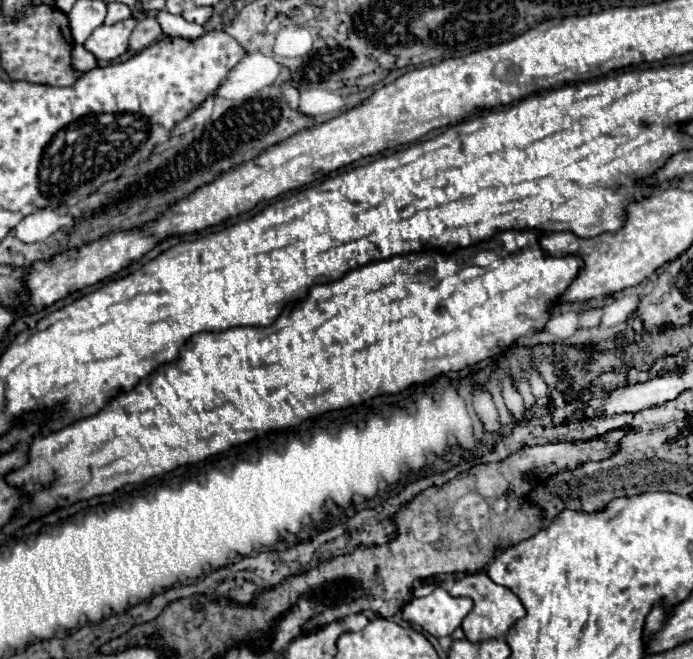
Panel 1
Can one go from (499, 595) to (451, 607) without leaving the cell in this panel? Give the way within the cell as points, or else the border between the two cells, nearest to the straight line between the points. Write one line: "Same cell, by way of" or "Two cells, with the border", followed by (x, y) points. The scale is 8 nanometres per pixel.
Two cells, with the border (448, 588), (452, 596), (465, 596), (473, 600), (473, 608), (464, 618), (461, 626)

